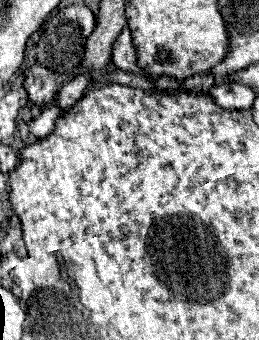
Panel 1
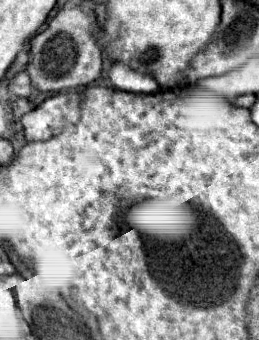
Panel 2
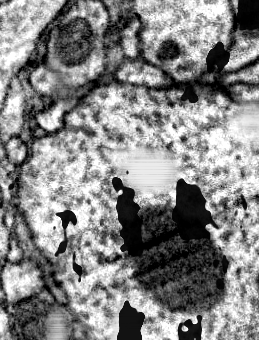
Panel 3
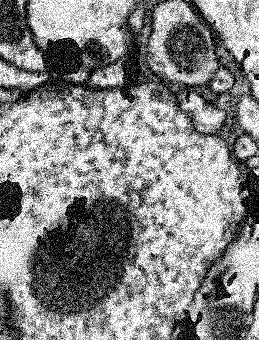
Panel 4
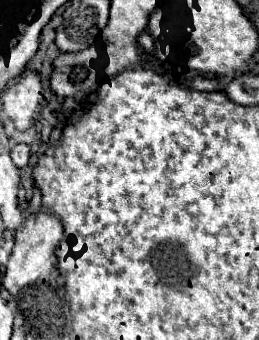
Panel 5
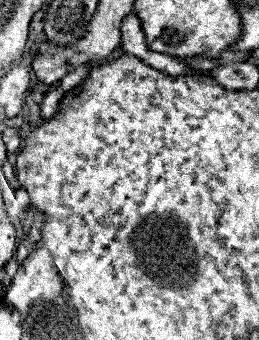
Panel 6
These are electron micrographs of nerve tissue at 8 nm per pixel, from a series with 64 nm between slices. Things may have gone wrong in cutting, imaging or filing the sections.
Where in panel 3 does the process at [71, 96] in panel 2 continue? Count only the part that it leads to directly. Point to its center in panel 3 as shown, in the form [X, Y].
[51, 121]

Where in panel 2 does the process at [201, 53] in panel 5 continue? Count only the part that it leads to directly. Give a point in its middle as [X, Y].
[163, 14]

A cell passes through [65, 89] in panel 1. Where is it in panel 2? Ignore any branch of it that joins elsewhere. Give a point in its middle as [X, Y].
[65, 56]

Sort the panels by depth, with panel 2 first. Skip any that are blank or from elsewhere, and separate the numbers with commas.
2, 4, 3, 1, 6, 5

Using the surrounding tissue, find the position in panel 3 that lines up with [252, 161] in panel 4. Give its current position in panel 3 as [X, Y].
[6, 161]

